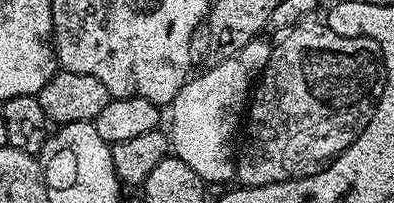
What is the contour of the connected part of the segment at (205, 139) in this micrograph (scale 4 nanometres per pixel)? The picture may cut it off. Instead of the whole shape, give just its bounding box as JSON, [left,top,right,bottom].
[169,37,273,184]

